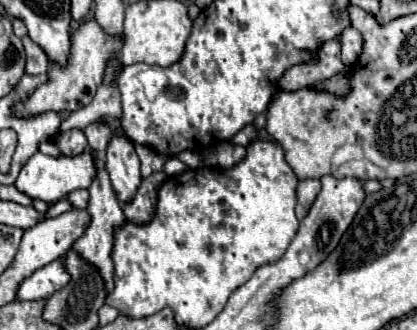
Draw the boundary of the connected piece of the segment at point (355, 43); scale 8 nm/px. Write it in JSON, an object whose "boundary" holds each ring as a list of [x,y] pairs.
{"boundary":[[[347,28],[341,34],[341,60],[345,66],[353,66],[363,50],[363,36],[355,28]]]}

